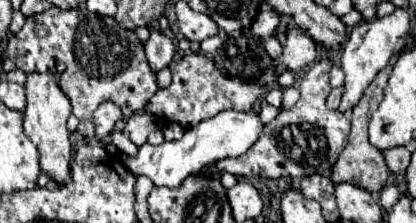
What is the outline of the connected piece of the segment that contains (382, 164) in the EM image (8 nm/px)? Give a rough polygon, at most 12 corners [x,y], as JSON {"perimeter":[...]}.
{"perimeter":[[392,65],[376,75],[352,113],[334,183],[382,191],[390,171],[368,141],[368,121]]}

